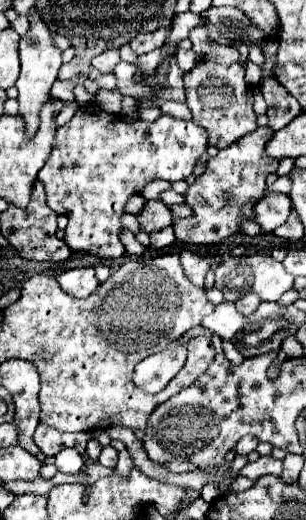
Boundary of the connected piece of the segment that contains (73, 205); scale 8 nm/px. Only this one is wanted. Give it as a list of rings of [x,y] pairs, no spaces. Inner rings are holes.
[[[84,106],[80,108],[74,118],[56,130],[54,138],[54,150],[50,158],[46,160],[44,168],[38,174],[38,180],[42,180],[46,194],[48,194],[48,206],[56,210],[58,214],[68,216],[68,226],[64,230],[64,242],[72,252],[88,252],[98,258],[118,258],[124,254],[124,246],[120,244],[120,218],[124,214],[124,204],[132,194],[138,194],[144,190],[144,186],[150,180],[162,178],[168,182],[184,180],[192,174],[198,158],[208,148],[208,134],[200,126],[196,126],[192,120],[178,120],[168,114],[162,114],[154,122],[124,122],[118,116],[112,116],[100,108]]]

